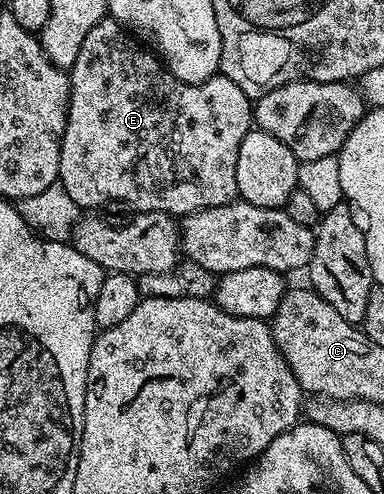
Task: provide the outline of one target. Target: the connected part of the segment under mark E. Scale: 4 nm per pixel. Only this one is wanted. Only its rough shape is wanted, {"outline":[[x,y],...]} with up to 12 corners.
{"outline":[[86,33],[59,182],[192,217],[237,198],[254,103]]}

